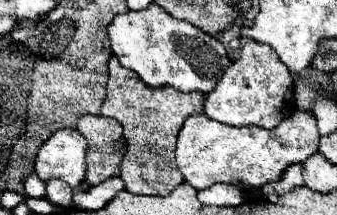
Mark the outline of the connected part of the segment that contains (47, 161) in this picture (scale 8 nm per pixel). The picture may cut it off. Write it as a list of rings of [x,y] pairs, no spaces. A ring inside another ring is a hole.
[[[59,130],[37,152],[35,174],[43,182],[59,178],[75,188],[85,180],[85,154],[87,140],[77,130]]]

